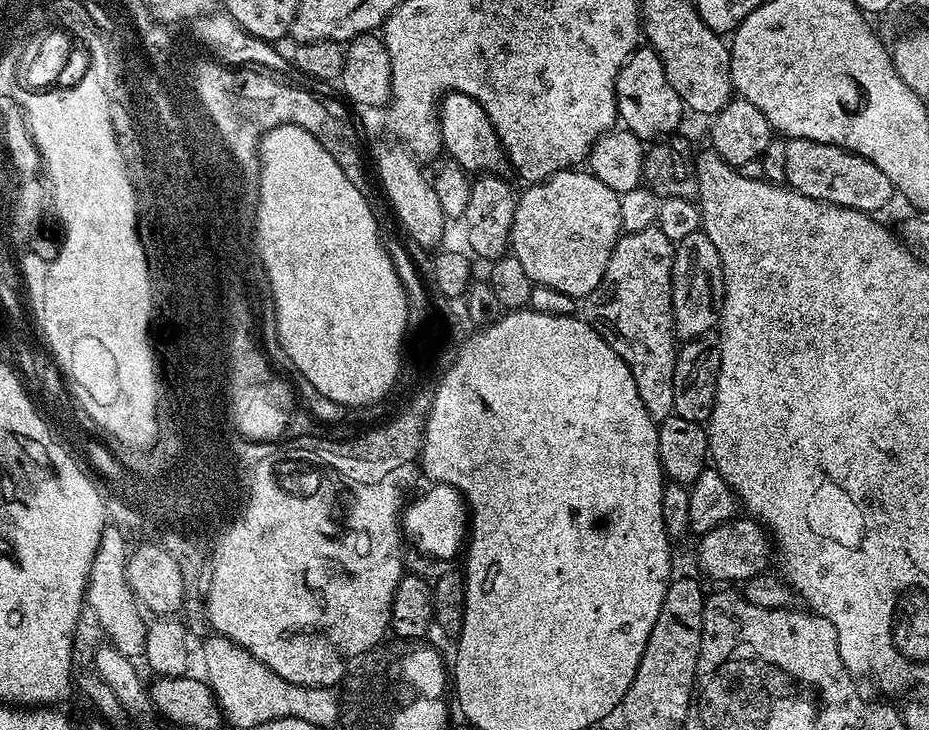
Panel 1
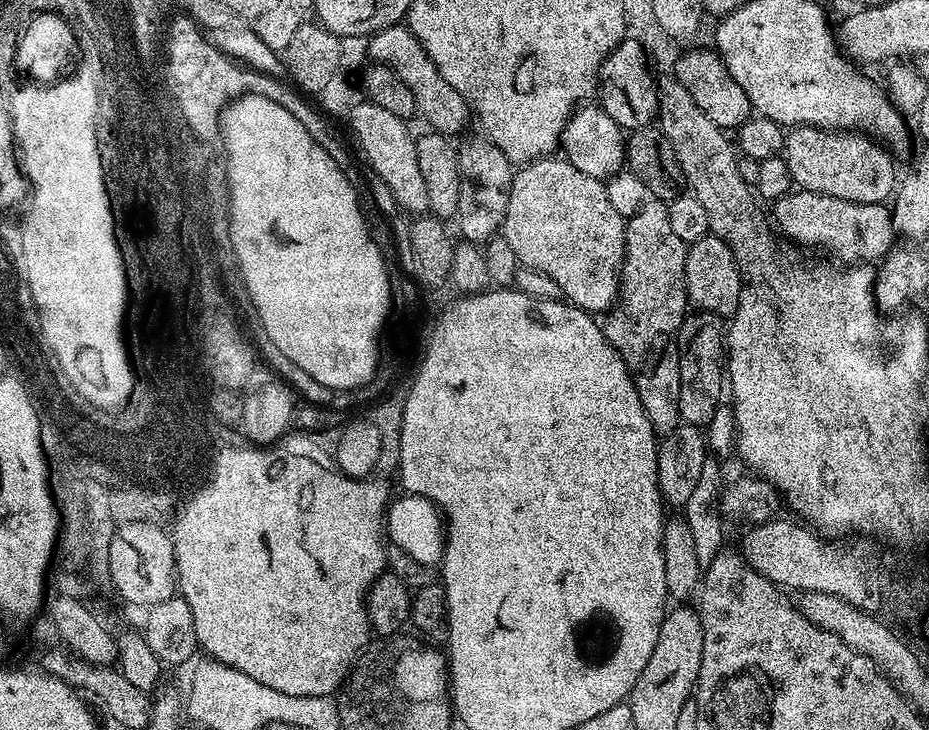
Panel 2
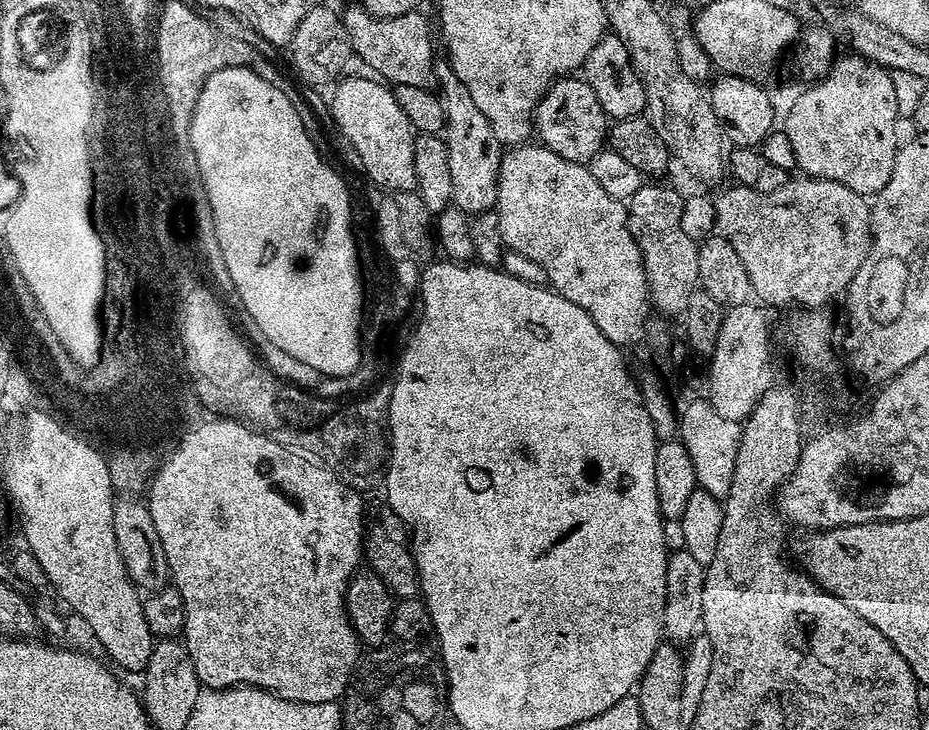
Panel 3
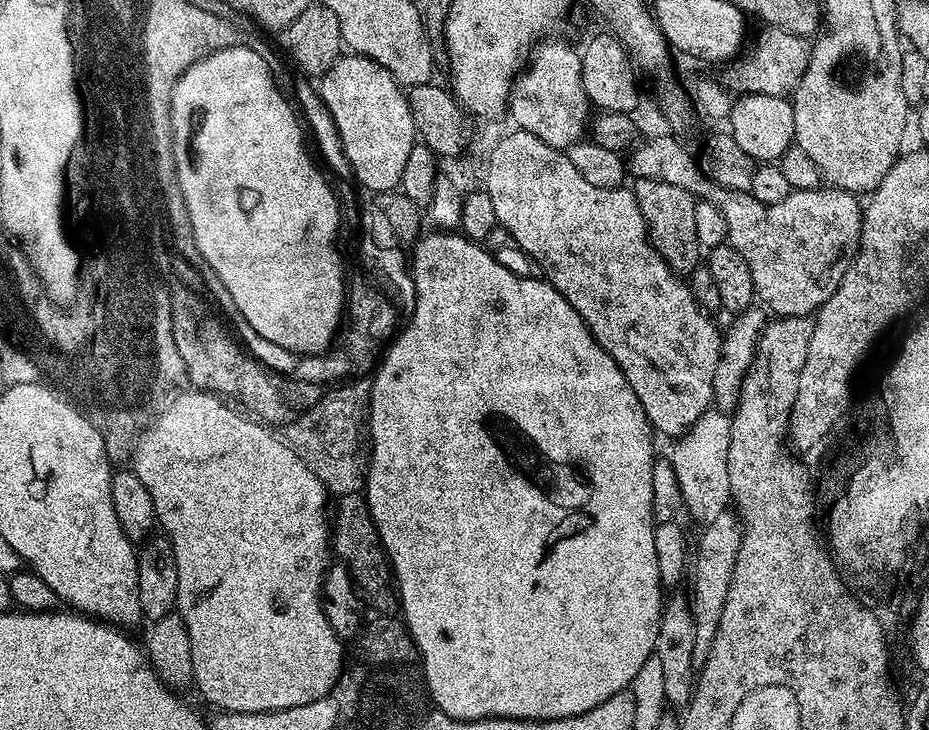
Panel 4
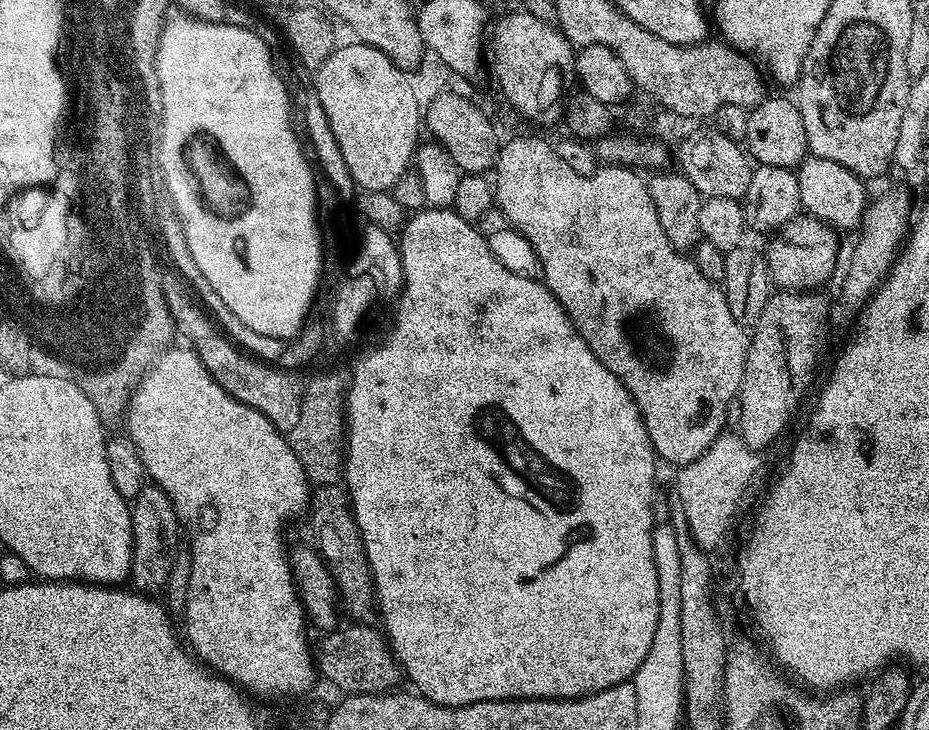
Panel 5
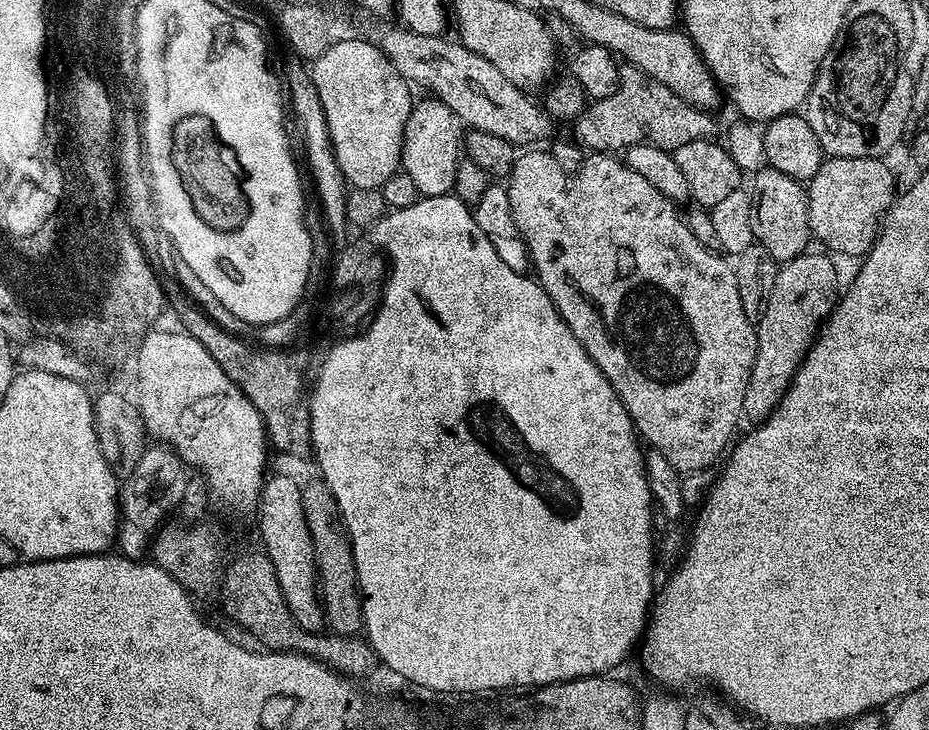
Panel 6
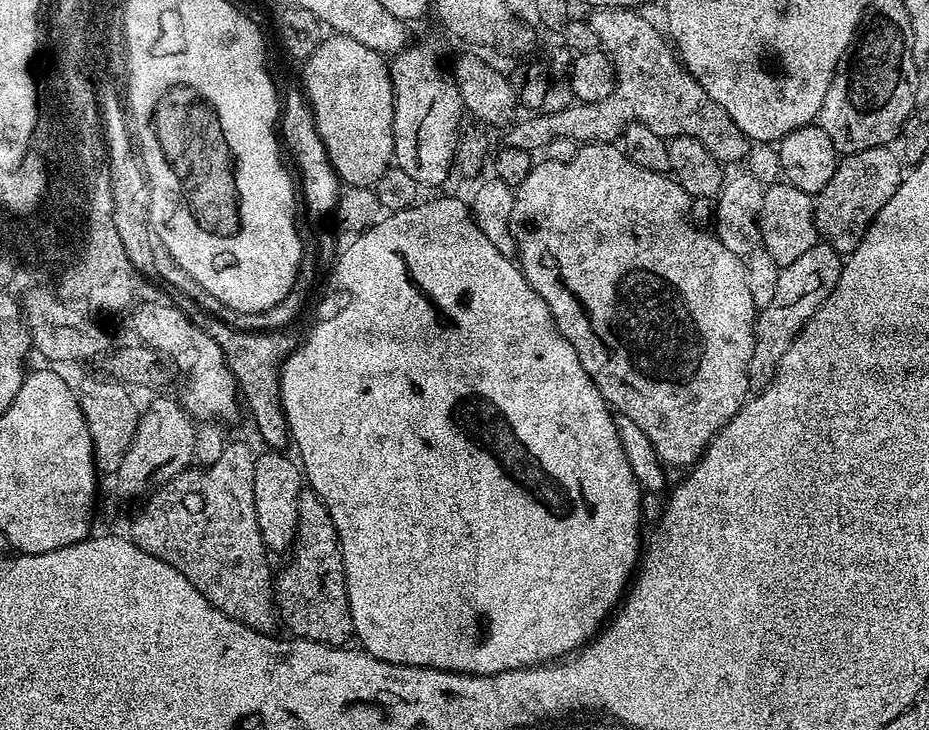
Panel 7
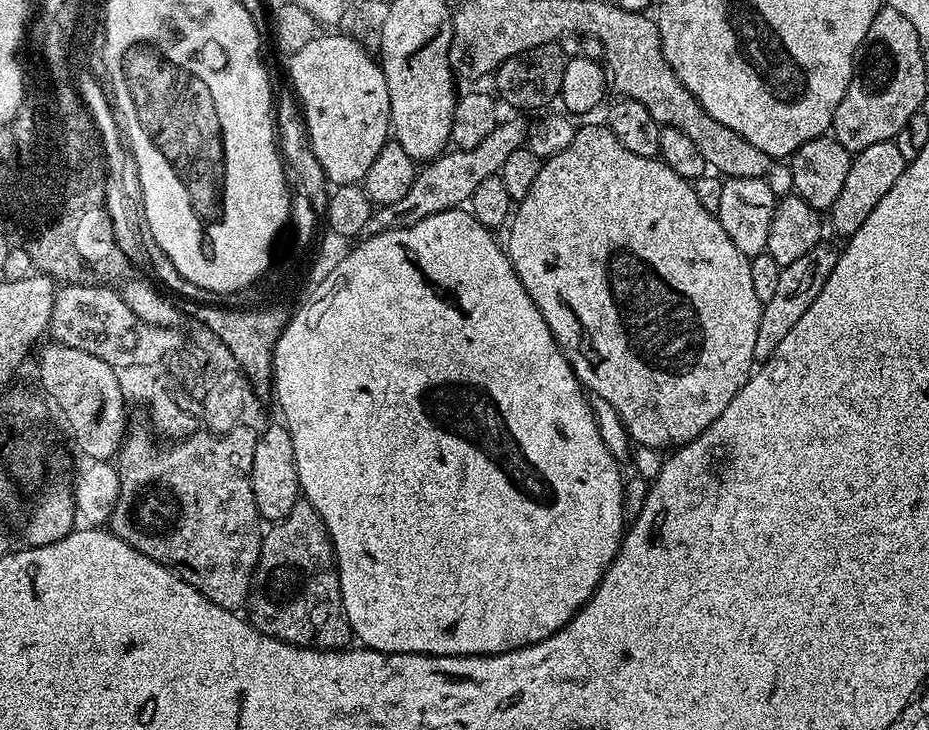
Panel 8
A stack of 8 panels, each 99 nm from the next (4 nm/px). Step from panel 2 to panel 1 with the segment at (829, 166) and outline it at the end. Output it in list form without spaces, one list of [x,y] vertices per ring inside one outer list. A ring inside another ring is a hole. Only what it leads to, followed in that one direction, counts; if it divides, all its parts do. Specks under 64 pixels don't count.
[[[788,140],[786,184],[806,198],[869,214],[880,214],[894,197],[890,178],[886,178],[886,174],[882,174],[874,162],[847,152],[844,148],[813,140]]]

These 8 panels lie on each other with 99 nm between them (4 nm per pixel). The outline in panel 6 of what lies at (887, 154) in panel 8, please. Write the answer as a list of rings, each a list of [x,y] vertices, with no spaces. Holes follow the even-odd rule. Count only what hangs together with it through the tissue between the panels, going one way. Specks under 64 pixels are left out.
[[[828,156],[818,166],[818,170],[812,175],[812,179],[807,181],[808,230],[815,239],[817,236],[825,244],[823,247],[829,253],[835,254],[837,257],[840,255],[863,258],[874,246],[876,237],[880,235],[880,225],[884,217],[887,216],[892,201],[898,195],[896,180],[892,177],[891,170],[884,163],[883,159],[874,156],[870,158]]]

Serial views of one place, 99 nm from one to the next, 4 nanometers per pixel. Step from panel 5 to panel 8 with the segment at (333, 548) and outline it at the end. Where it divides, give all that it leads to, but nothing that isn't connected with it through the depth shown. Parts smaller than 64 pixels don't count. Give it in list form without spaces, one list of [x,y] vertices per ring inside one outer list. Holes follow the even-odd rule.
[[[301,498],[296,501],[294,510],[290,510],[290,514],[286,514],[282,519],[275,521],[269,528],[272,529],[269,532],[267,529],[260,541],[260,557],[254,566],[253,572],[256,573],[252,576],[252,588],[250,587],[250,591],[248,592],[248,602],[246,605],[247,619],[262,635],[273,636],[275,640],[285,640],[286,643],[294,644],[297,648],[318,648],[321,650],[347,649],[350,641],[353,639],[352,627],[348,624],[348,619],[344,613],[344,603],[342,602],[342,594],[340,593],[340,572],[336,569],[336,551],[332,548],[332,540],[328,536],[328,531],[322,522],[322,518],[316,513],[310,501]]]

